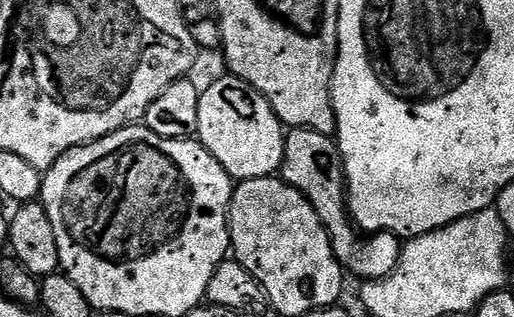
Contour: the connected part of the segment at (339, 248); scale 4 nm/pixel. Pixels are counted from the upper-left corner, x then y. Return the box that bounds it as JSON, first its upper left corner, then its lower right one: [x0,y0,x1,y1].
[279,129,401,280]

